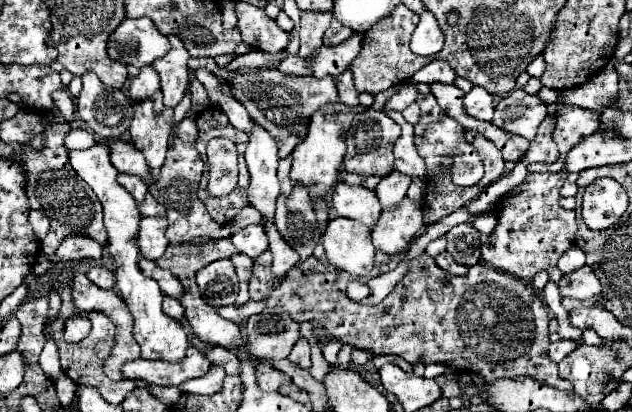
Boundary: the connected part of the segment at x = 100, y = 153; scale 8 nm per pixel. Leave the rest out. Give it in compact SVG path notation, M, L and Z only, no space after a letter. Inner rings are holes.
M94 144L88 150L70 150L68 152L70 166L76 170L76 174L88 182L88 186L96 192L98 200L104 206L104 224L108 232L108 252L116 260L116 290L128 304L132 316L134 316L134 338L142 348L142 358L148 360L166 360L166 362L180 362L186 356L188 348L188 336L182 328L182 324L176 324L176 320L164 316L162 312L162 292L156 284L156 280L146 278L138 264L138 246L136 246L136 232L140 224L140 212L136 208L136 200L118 184L116 176L118 170L112 166L108 158L108 150L102 144Z

